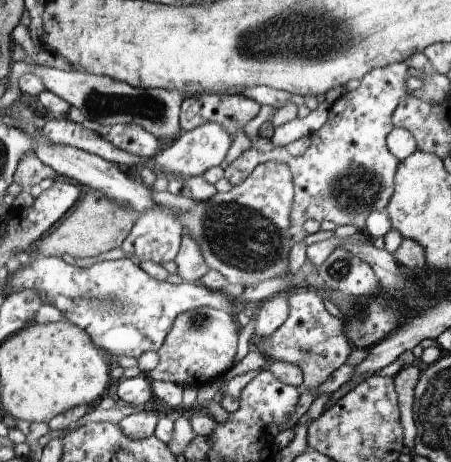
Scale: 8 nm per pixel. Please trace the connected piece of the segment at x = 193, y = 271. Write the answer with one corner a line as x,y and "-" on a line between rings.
186,229
182,232
181,239
180,250
174,259
178,267
177,274
183,277
185,282
199,282
209,272
202,249
198,241

